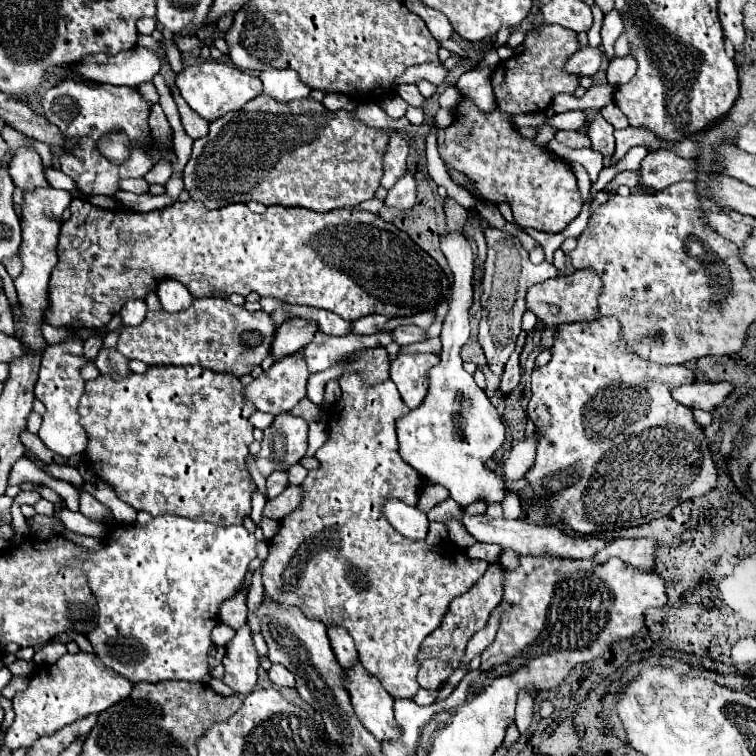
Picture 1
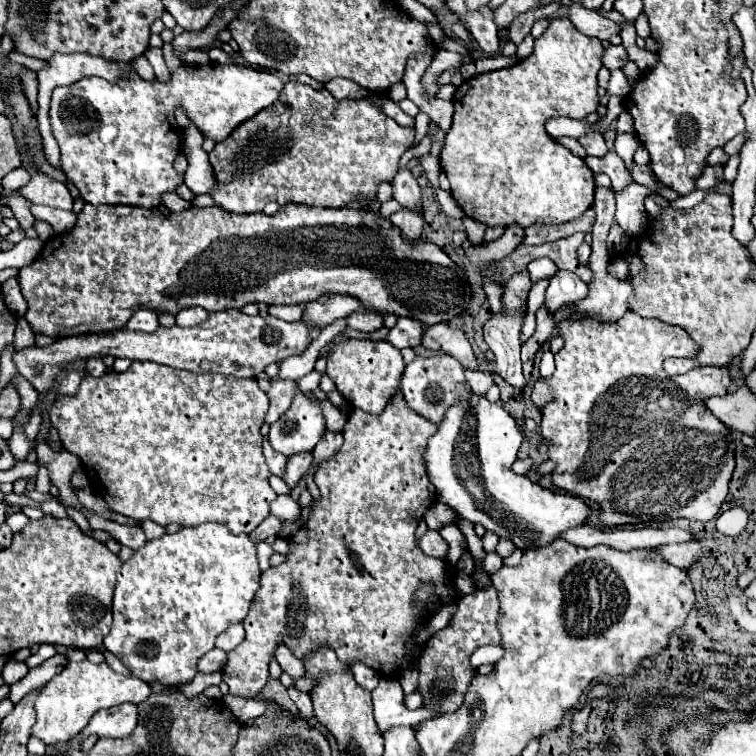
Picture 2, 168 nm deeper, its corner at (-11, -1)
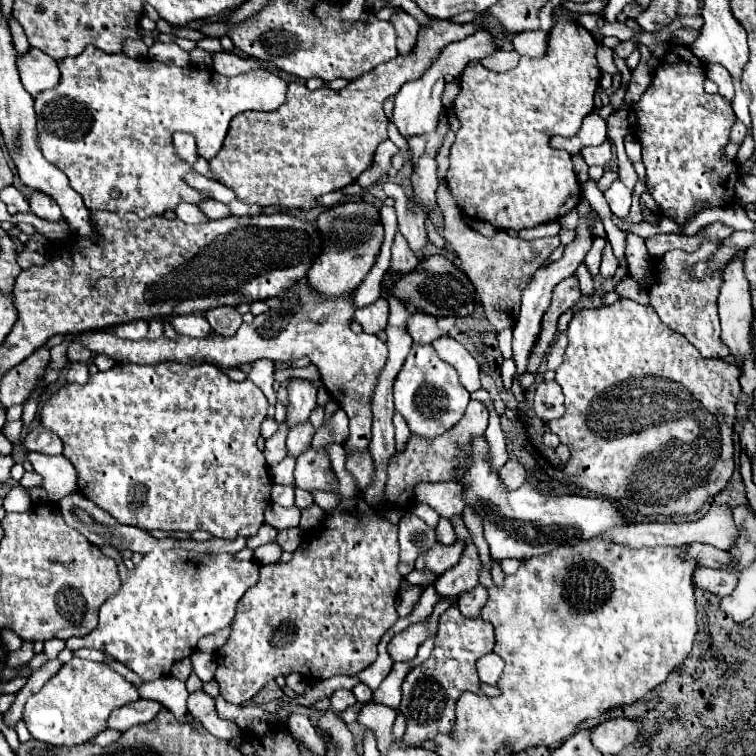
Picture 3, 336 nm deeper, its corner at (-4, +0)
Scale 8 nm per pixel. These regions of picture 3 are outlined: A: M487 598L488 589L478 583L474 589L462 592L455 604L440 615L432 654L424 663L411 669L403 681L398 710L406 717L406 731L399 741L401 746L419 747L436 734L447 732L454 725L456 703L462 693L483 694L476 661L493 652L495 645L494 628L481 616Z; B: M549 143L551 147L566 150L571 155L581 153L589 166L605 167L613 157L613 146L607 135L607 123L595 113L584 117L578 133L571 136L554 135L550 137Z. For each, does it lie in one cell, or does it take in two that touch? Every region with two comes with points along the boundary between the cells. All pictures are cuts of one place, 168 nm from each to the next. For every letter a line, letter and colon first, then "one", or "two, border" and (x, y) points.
A: two, border (455, 604), (467, 615), (480, 614)
B: two, border (608, 140), (602, 144), (587, 145), (581, 152)

